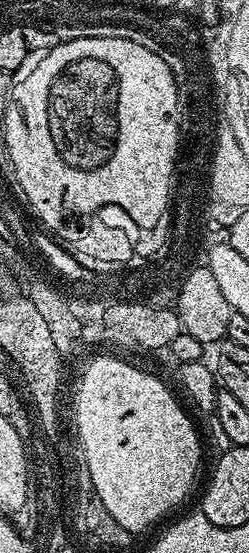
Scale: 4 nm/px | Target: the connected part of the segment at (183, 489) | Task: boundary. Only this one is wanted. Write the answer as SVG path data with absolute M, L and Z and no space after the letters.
M101 355L93 360L76 387L78 447L88 459L90 481L104 511L124 531L137 533L154 526L187 497L200 467L200 439L195 425L158 376L135 367L127 358Z

